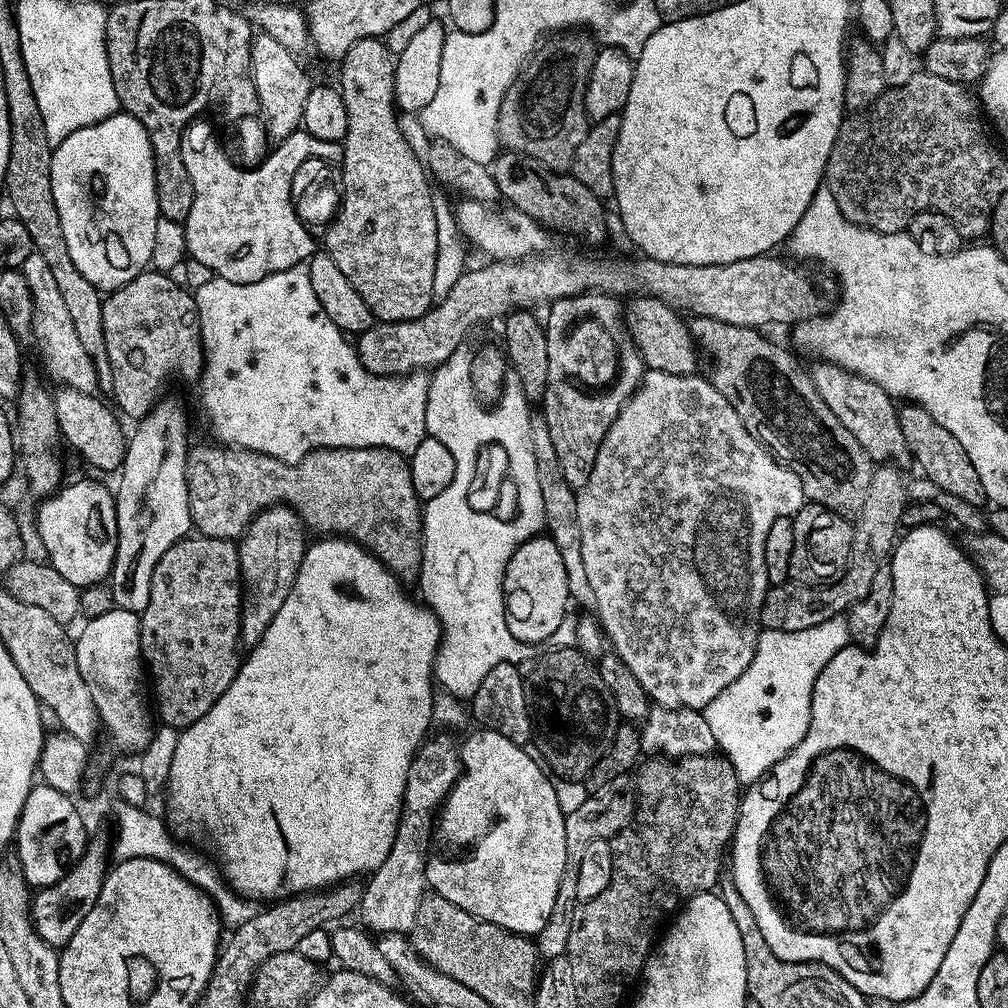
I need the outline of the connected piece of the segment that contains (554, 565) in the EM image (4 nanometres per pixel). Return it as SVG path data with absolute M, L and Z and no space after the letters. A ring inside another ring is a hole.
M547 534L532 536L510 558L504 575L504 613L508 623L508 635L525 646L548 640L564 624L570 597L566 582L566 566L558 546Z

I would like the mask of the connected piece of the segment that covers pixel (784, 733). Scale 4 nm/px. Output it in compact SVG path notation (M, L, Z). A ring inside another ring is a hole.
M844 616L826 618L810 630L770 630L764 628L756 640L750 666L714 702L704 707L706 723L716 739L717 749L732 763L741 785L755 784L779 760L786 758L806 734L812 717L812 691L818 674L838 654L849 647L852 635Z

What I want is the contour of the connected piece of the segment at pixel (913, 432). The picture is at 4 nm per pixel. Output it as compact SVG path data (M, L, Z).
M905 403L899 409L900 425L902 426L902 438L906 438L909 457L921 468L922 476L931 480L937 486L942 486L946 494L954 494L957 498L963 498L977 506L983 505L986 500L986 489L976 481L976 473L972 471L967 458L964 444L946 430L937 420L929 414L920 404Z

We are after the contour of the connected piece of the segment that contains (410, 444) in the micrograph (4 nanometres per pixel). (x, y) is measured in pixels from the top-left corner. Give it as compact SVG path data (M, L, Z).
M307 263L295 264L290 270L272 272L266 278L249 284L226 282L212 279L201 288L195 289L196 309L200 315L200 340L204 343L204 362L199 373L200 400L204 403L204 412L208 415L208 424L217 436L219 443L234 448L248 448L251 452L261 452L270 458L278 458L287 464L296 464L306 454L318 448L389 448L395 452L412 453L426 435L426 402L430 376L427 371L410 372L407 376L379 376L366 366L362 366L360 356L356 353L353 341L340 331L334 322L322 310L322 302L310 286Z

